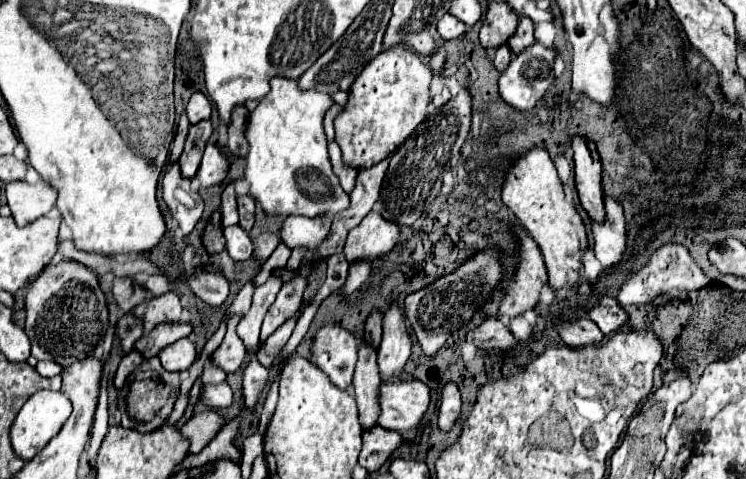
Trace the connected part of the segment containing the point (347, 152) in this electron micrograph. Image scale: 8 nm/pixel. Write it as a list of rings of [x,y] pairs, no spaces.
[[[404,45],[384,49],[366,63],[348,89],[348,101],[342,113],[334,119],[336,143],[340,145],[344,165],[368,169],[394,155],[428,115],[428,103],[432,101],[430,79],[428,65]]]

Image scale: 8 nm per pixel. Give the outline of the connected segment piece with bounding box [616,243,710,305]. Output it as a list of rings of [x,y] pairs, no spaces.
[[[666,243],[662,247],[658,247],[648,263],[638,269],[636,273],[630,275],[630,279],[626,283],[622,283],[622,287],[616,293],[616,299],[620,305],[634,305],[634,303],[650,303],[656,295],[666,293],[668,289],[682,289],[682,291],[696,291],[700,287],[706,287],[710,281],[704,275],[704,271],[694,263],[694,259],[690,257],[688,249],[678,245],[678,243]]]

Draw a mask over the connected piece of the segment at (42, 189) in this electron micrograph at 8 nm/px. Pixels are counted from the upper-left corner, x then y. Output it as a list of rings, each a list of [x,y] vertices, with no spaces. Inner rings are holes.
[[[42,179],[34,185],[26,181],[12,181],[6,183],[6,199],[16,225],[26,227],[54,207],[56,191]]]

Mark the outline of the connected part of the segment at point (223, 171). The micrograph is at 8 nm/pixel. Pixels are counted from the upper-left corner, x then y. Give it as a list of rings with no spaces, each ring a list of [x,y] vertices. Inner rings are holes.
[[[212,143],[206,145],[204,157],[202,157],[202,165],[198,169],[198,183],[200,187],[212,187],[212,185],[220,185],[228,175],[228,159],[220,153],[220,149]]]

